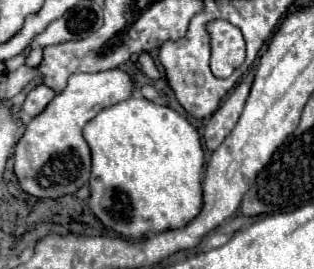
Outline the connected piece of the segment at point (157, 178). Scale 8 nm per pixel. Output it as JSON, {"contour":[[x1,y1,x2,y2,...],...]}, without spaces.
{"contour":[[129,97,117,105,111,105,103,111,99,111,85,127,83,127,83,137,85,141,89,143,89,149,91,149,91,157,93,157,93,167,91,167,91,179,89,179,89,187,91,187,91,197,89,197,89,207,91,211,101,219,103,225,107,225,109,229,117,231,119,235,123,235,125,239,141,239,141,237,147,237,149,233,161,233,161,231,167,231,167,229,177,229,177,227,183,227,187,225,191,219,195,219,201,211,201,171,203,171,203,147,201,147,201,139,199,139,199,133,197,129,181,115,177,113,175,109,167,107,167,105,159,105,159,103,153,103,145,97]]}

